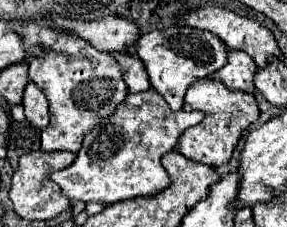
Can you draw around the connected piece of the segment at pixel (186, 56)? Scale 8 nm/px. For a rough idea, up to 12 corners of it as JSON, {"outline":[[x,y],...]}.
{"outline":[[174,25],[136,51],[172,111],[194,79],[224,67],[216,35]]}

